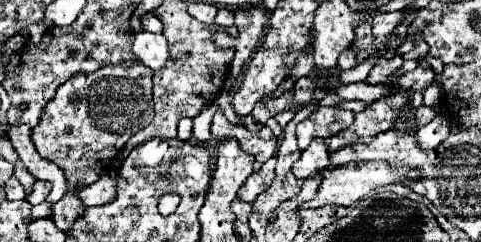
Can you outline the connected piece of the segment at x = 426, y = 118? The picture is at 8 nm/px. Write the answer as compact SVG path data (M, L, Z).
M421 105L421 107L415 111L415 125L417 125L417 127L423 127L423 125L427 125L433 117L435 117L435 111L433 111L431 107Z

